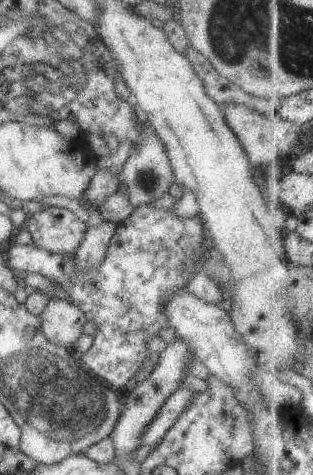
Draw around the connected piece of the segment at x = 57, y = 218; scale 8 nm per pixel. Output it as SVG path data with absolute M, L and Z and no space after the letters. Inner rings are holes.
M47 207L27 215L25 228L31 234L34 247L71 257L86 231L85 223L71 211L59 207Z

